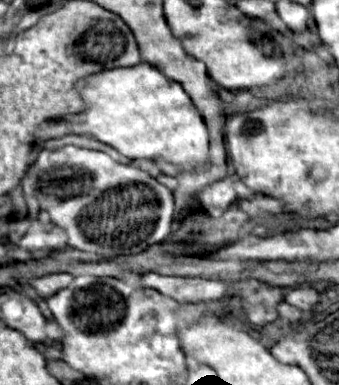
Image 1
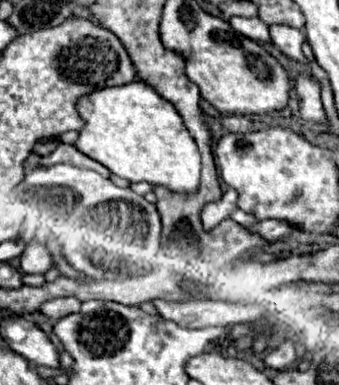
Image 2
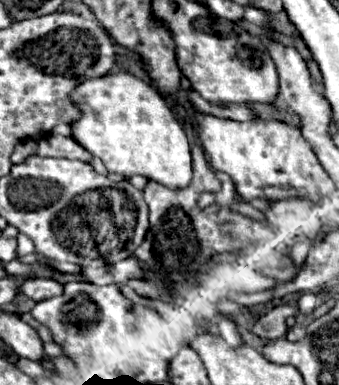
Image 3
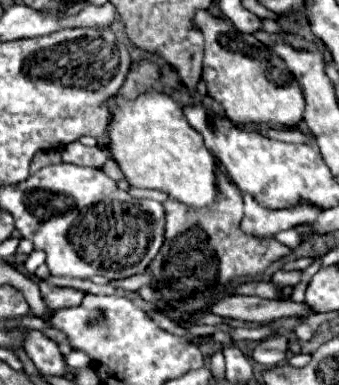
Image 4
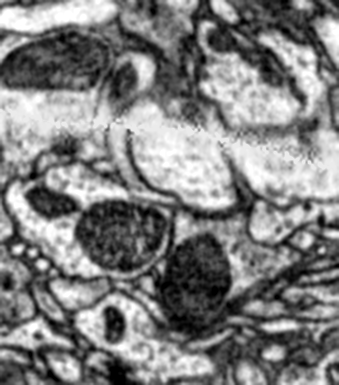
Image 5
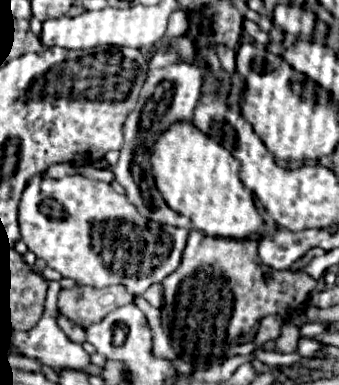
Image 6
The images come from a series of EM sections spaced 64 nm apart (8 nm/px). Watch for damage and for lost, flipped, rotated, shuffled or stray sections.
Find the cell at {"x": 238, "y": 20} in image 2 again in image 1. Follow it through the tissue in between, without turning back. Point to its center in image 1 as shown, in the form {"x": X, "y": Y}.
{"x": 258, "y": 9}

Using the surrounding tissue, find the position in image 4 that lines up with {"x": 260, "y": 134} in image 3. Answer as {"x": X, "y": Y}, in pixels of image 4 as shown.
{"x": 281, "y": 152}

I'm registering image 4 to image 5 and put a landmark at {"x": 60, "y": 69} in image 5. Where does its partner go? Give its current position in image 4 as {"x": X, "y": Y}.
{"x": 69, "y": 70}

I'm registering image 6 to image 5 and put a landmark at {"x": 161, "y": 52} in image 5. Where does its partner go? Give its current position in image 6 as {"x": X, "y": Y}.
{"x": 200, "y": 73}

